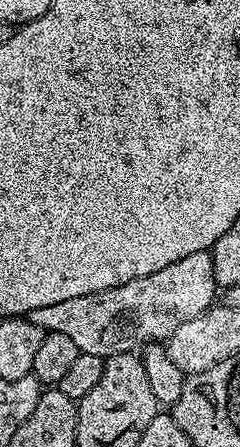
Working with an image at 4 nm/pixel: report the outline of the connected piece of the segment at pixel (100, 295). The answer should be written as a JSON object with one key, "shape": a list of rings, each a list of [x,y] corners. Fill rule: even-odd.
{"shape":[[[197,252],[188,254],[188,258],[180,258],[180,262],[172,262],[172,266],[164,266],[164,270],[156,270],[156,274],[132,278],[132,282],[124,282],[124,286],[112,286],[112,290],[100,290],[96,294],[80,294],[80,298],[68,298],[65,302],[55,302],[53,306],[40,306],[40,310],[28,313],[28,319],[45,333],[66,335],[71,342],[76,342],[79,352],[105,358],[132,352],[155,342],[169,341],[171,334],[180,330],[184,322],[192,322],[192,318],[212,307],[215,303],[214,291],[219,291],[219,288],[213,255],[210,252]]]}

